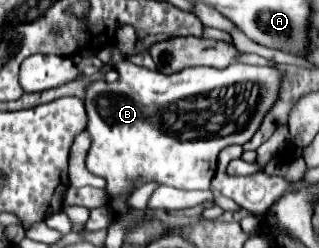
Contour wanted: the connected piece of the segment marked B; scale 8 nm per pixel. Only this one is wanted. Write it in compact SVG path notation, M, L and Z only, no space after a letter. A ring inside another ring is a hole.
M123 58L123 68L119 70L119 80L117 82L105 82L105 80L97 80L97 82L91 82L85 86L85 112L87 112L87 132L91 136L91 160L87 160L87 168L105 178L107 180L107 192L109 194L121 194L121 192L127 192L133 188L133 184L141 186L141 184L147 184L147 182L159 182L159 184L165 184L165 186L173 186L177 190L209 190L211 186L211 180L215 176L215 170L217 170L217 154L229 146L229 144L245 144L251 140L251 136L255 134L255 130L259 128L265 112L271 110L273 102L277 100L277 94L279 94L279 72L265 66L247 66L247 64L229 64L227 68L223 70L217 70L217 68L185 68L183 72L177 72L177 74L161 74L161 72L151 72L147 68L141 68L141 66L135 66L131 64L129 60Z

